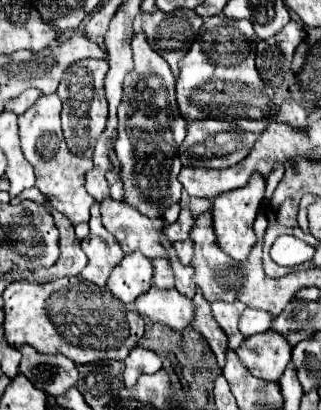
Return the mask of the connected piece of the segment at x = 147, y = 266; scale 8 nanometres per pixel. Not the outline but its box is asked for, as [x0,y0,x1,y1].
[107,253,153,303]

